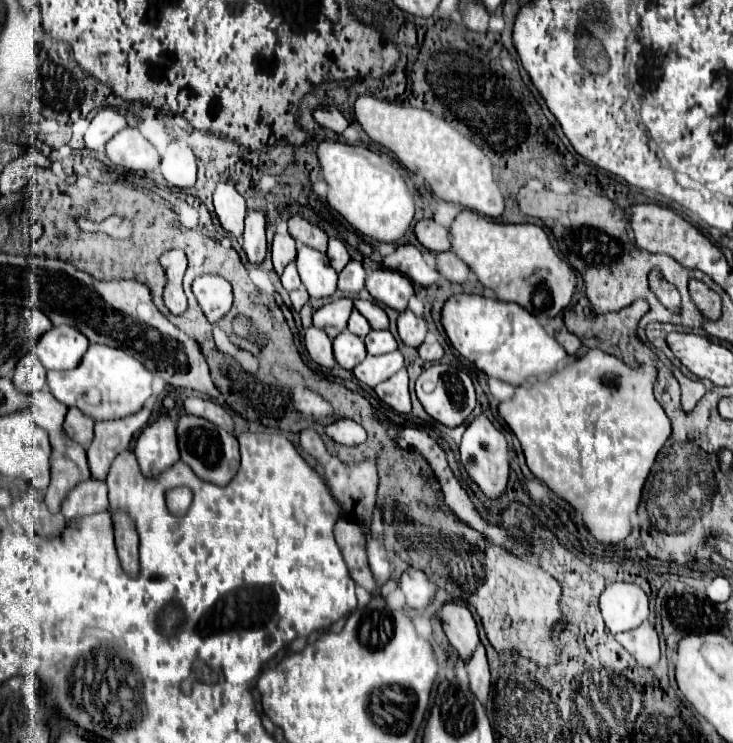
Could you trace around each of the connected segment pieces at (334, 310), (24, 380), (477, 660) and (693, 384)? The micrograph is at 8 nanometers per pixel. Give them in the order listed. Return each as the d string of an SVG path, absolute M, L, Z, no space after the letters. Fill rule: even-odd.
M350 298L332 300L332 302L324 304L320 310L316 310L314 326L324 330L330 338L336 338L340 332L346 330L352 308L354 308L354 304Z
M28 352L16 364L16 372L12 380L14 380L14 386L26 394L38 392L46 386L46 368L38 360L38 356L34 356L34 352Z
M482 644L476 646L472 656L466 660L466 672L470 678L470 688L478 696L480 702L486 702L490 692L490 670L486 660L486 650Z
M678 374L676 380L678 380L680 390L682 390L682 408L684 408L686 412L690 412L690 410L698 404L698 400L704 396L706 388L704 388L704 384L698 382L698 380L680 378L680 374Z

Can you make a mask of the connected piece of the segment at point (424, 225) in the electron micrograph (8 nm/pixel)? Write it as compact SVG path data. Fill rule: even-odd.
M422 218L416 222L414 226L414 234L418 238L418 242L432 250L432 252L444 252L450 250L450 238L448 238L448 228L438 226L434 220L430 218Z

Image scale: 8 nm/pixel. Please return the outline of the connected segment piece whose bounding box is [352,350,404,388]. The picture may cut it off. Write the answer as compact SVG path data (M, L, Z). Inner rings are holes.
M396 350L396 352L390 352L388 356L366 356L366 360L358 364L352 372L358 378L358 382L374 388L376 384L396 374L400 368L404 368L404 358L400 350Z

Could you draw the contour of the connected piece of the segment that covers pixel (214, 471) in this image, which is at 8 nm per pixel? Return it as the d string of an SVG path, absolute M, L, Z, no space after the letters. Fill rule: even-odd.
M186 414L178 420L178 446L182 462L186 462L194 470L194 474L198 474L198 478L206 482L226 486L240 468L240 452L236 436L198 416Z

